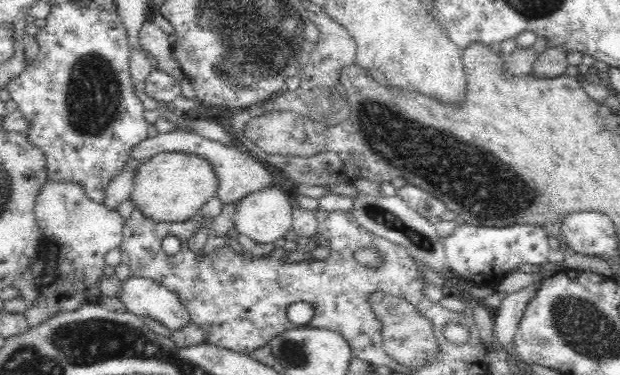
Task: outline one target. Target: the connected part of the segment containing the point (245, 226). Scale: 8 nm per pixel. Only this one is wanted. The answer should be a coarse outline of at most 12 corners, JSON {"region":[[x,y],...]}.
{"region":[[273,185],[244,196],[232,217],[260,245],[292,229],[289,197]]}

